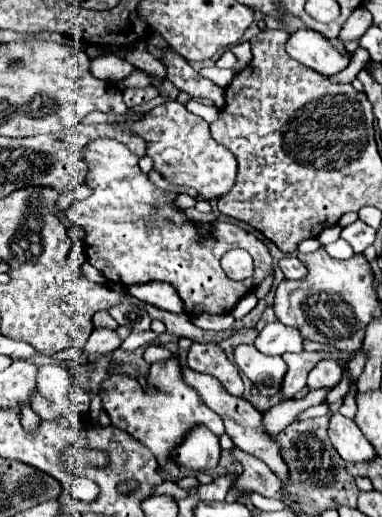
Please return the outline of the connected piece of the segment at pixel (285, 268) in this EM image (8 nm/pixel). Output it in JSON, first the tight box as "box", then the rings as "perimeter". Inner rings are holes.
{"box":[279,255,307,279],"perimeter":[[[293,255],[283,257],[283,259],[279,261],[279,267],[281,267],[285,279],[301,279],[301,277],[305,277],[305,273],[307,273],[305,265],[303,265],[297,257],[293,257]]]}

